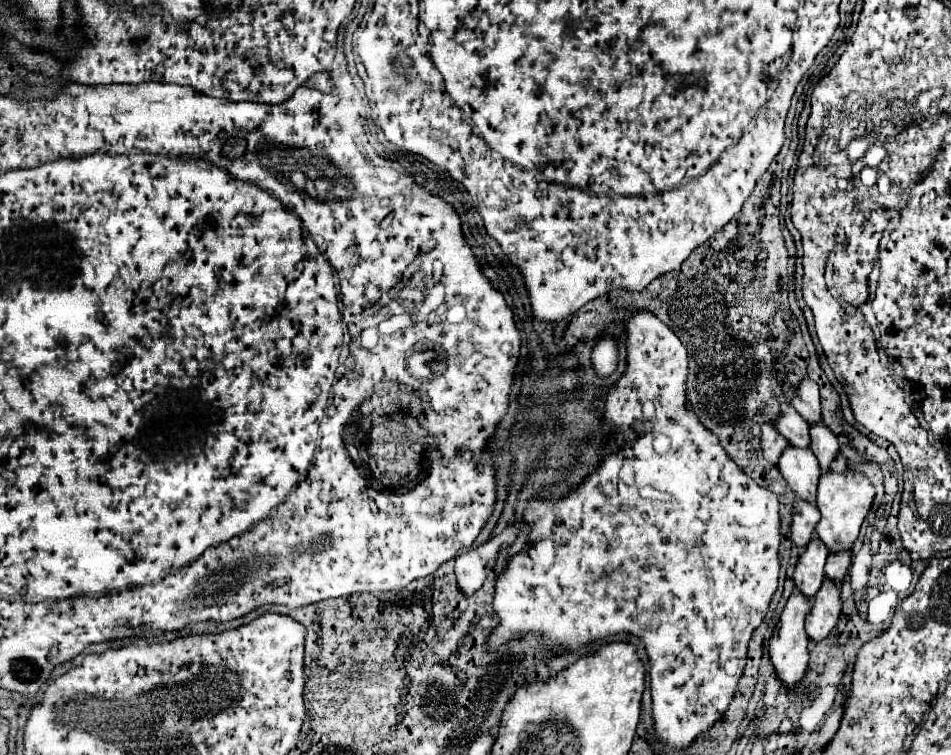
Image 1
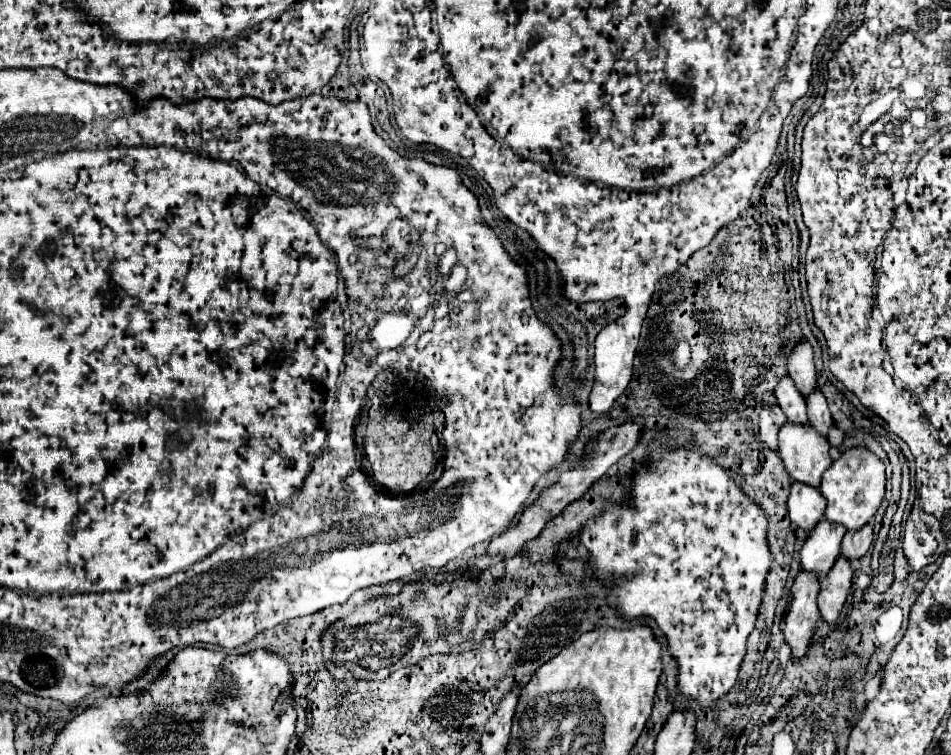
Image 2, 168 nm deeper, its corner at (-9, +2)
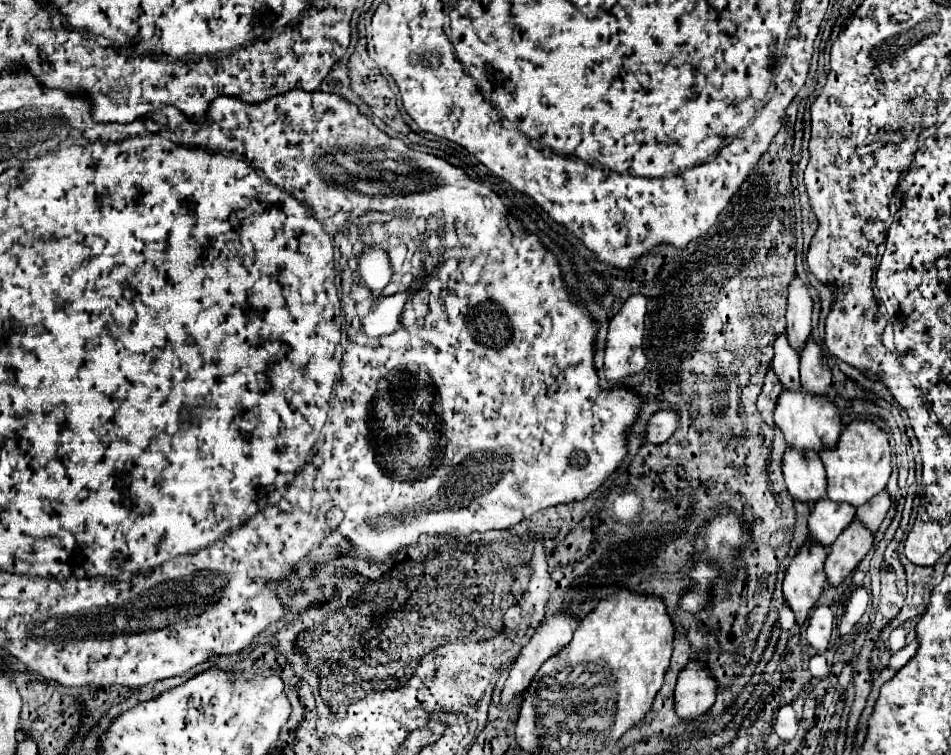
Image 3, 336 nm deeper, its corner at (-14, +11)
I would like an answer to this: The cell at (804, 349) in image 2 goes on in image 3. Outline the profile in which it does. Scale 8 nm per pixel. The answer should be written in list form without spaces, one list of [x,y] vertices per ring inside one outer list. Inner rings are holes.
[[[794,275],[788,285],[788,309],[786,309],[786,333],[790,345],[800,351],[804,341],[810,335],[810,315],[812,315],[812,297],[808,293],[808,285]]]

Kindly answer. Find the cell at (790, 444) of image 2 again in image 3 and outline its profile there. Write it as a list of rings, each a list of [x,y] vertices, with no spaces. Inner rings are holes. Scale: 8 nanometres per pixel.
[[[784,389],[780,393],[776,401],[776,409],[774,409],[774,423],[782,429],[790,447],[814,449],[814,451],[820,451],[822,447],[834,447],[842,431],[842,419],[840,419],[838,405],[830,401],[828,397],[808,393],[802,389],[796,389],[796,391]]]

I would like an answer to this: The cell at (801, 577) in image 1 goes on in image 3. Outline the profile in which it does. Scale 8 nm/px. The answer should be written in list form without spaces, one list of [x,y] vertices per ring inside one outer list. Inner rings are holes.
[[[824,497],[816,501],[816,505],[812,505],[808,521],[810,535],[820,545],[828,547],[848,527],[848,523],[852,523],[854,515],[856,509],[852,509],[852,505],[836,505],[834,501],[828,501],[828,497]]]

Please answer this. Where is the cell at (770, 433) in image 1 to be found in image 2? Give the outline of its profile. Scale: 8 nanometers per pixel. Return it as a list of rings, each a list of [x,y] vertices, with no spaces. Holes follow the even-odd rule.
[[[765,394],[763,410],[761,410],[761,418],[759,418],[759,434],[761,434],[761,440],[771,450],[777,450],[777,434],[785,422],[787,422],[787,418],[779,408],[777,398],[773,394]]]

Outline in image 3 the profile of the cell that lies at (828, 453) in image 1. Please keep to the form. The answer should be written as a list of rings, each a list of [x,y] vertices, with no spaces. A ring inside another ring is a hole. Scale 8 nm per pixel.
[[[808,337],[804,343],[804,349],[800,351],[800,377],[802,377],[802,389],[810,393],[826,395],[826,389],[830,387],[830,367],[822,359],[820,345]]]

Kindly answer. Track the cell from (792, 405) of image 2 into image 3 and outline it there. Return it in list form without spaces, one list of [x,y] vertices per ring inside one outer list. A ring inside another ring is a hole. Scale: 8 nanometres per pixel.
[[[786,333],[778,335],[774,341],[774,359],[772,359],[772,367],[776,371],[776,375],[780,377],[782,385],[786,389],[798,389],[800,387],[800,373],[798,373],[798,365],[800,365],[800,355],[796,353],[796,349],[792,349],[788,345]]]

